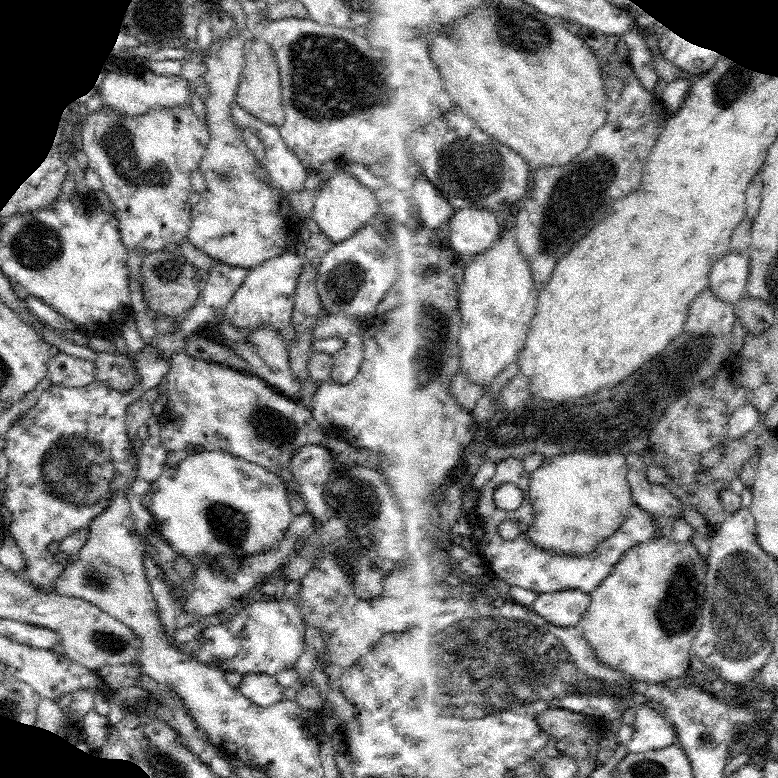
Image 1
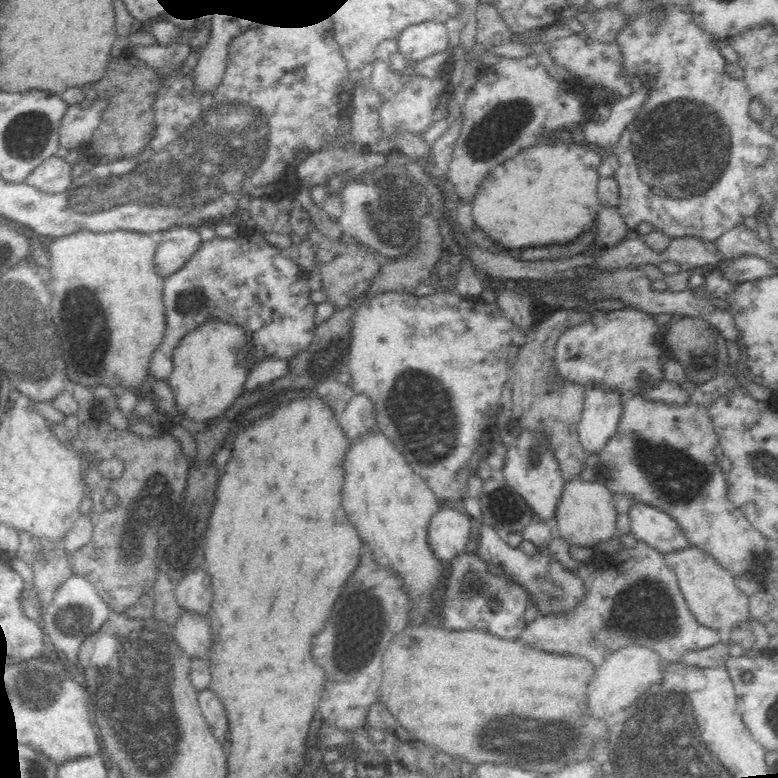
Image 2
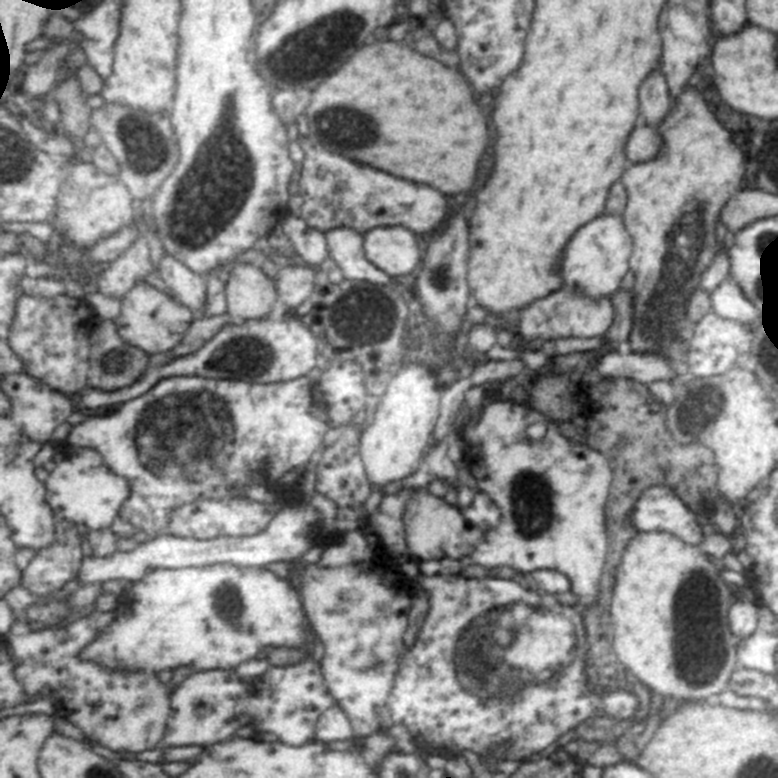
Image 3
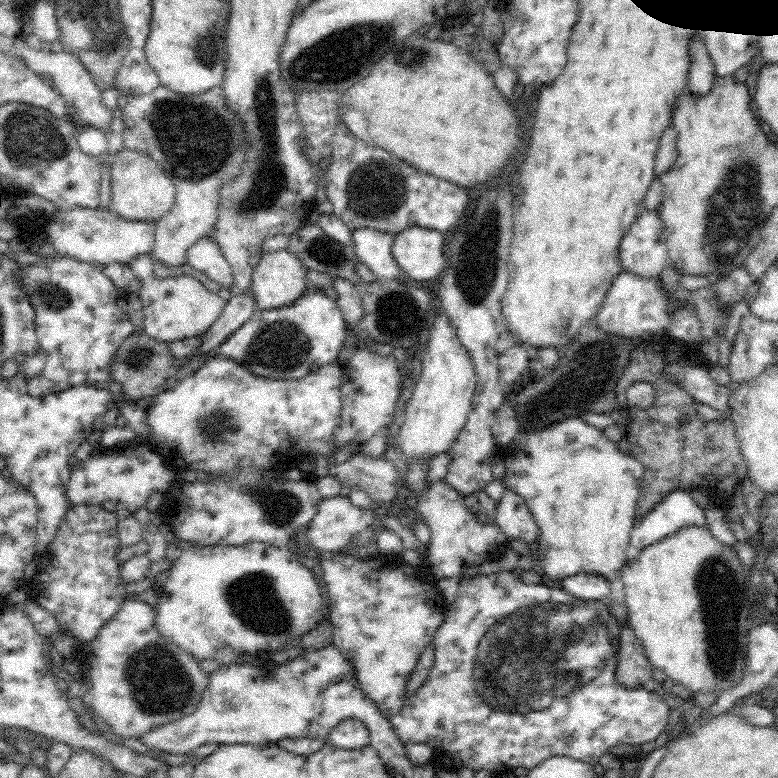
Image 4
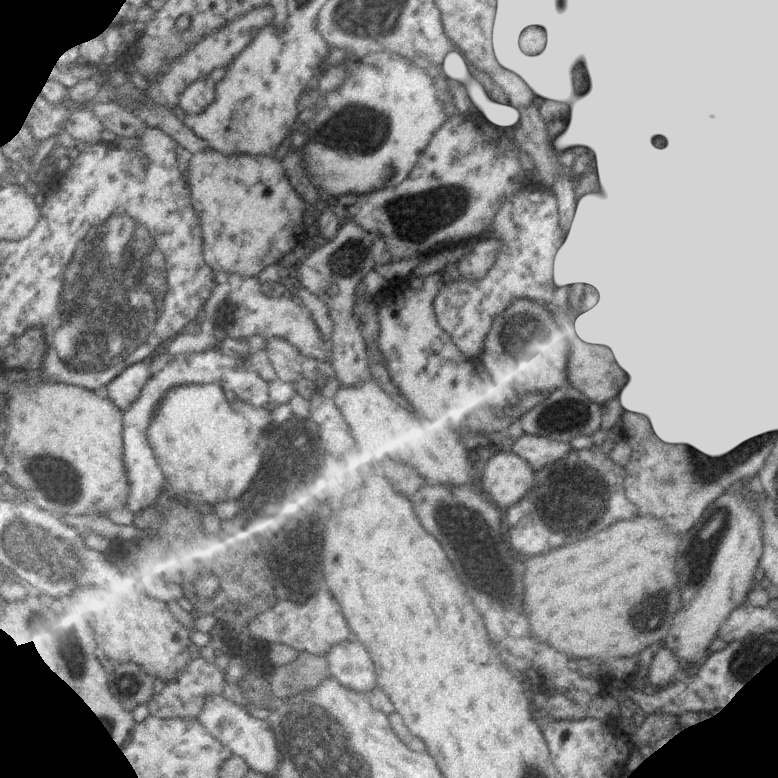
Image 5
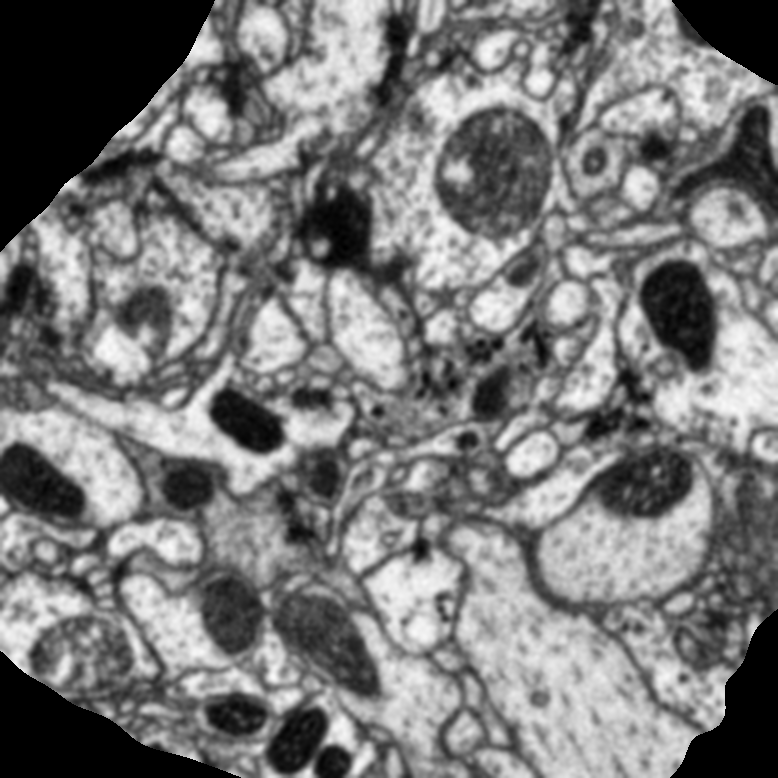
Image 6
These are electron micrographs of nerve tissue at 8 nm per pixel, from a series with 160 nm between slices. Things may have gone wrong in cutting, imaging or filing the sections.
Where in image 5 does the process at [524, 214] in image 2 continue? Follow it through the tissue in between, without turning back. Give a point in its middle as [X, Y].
[368, 132]

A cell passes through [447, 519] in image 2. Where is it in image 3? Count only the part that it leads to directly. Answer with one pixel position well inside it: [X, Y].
[395, 251]

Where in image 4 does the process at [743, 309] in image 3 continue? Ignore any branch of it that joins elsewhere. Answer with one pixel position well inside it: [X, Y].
[773, 305]

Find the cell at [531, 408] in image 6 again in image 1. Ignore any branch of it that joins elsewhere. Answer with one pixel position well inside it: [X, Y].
[436, 211]

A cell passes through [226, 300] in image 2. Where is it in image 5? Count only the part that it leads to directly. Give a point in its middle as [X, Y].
[237, 376]

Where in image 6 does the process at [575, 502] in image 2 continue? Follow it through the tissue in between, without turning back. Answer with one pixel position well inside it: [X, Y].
[566, 304]

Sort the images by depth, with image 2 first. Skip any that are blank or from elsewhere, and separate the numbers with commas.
2, 1, 5, 4, 3, 6

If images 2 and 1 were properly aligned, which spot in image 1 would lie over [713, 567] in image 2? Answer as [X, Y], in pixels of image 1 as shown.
[250, 84]

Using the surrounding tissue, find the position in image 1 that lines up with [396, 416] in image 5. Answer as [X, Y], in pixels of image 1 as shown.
[462, 357]

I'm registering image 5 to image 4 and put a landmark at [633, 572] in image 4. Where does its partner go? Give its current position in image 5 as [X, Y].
[107, 414]

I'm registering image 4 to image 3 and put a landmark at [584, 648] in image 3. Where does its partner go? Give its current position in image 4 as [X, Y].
[608, 658]

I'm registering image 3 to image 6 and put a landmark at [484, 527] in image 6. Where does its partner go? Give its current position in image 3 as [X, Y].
[487, 253]

